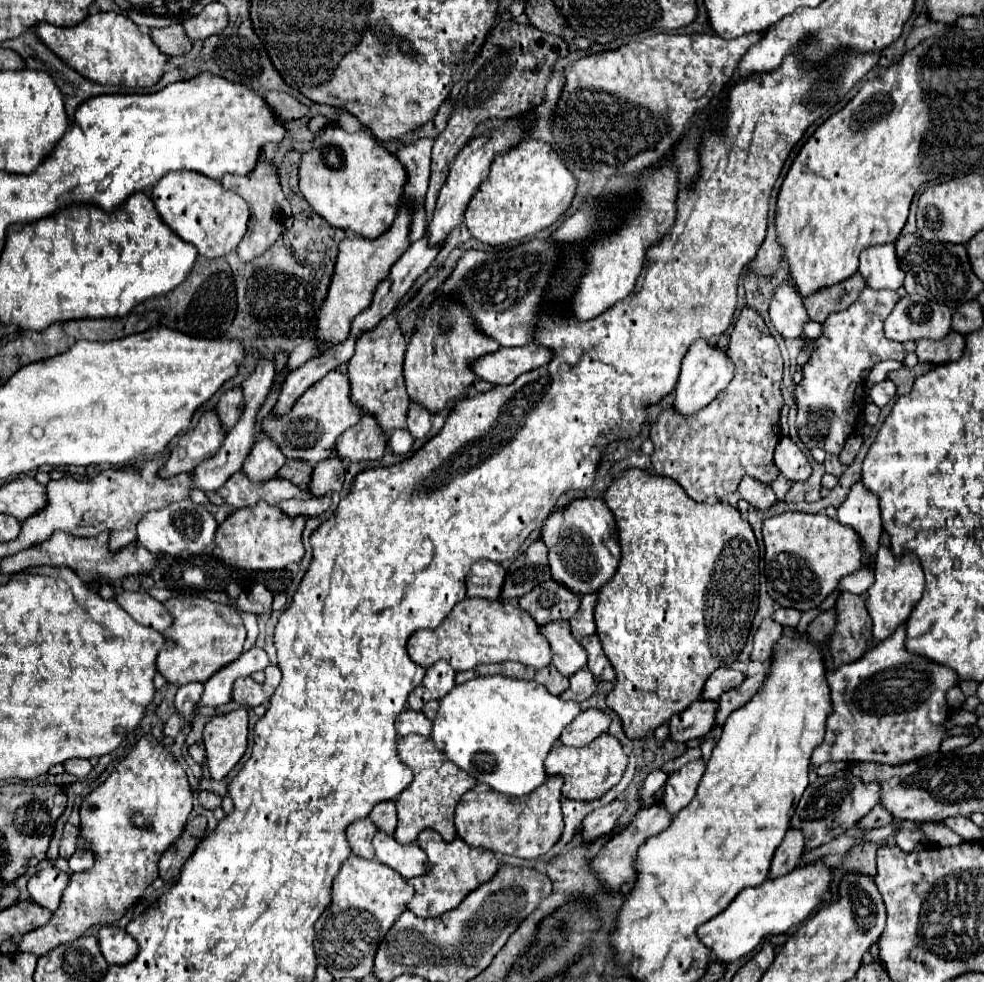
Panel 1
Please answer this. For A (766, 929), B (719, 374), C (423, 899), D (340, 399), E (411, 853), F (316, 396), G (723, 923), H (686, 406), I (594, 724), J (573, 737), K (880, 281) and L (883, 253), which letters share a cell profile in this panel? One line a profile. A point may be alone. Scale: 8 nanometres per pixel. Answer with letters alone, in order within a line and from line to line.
A G
B H
C
D F
E
I J
K L

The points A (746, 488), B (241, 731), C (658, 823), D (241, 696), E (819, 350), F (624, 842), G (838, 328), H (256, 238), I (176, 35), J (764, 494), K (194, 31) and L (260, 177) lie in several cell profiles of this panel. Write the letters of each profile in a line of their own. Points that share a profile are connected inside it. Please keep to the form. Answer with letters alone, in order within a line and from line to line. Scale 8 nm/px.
A J
B
C F
D
E G
H L
I
K

